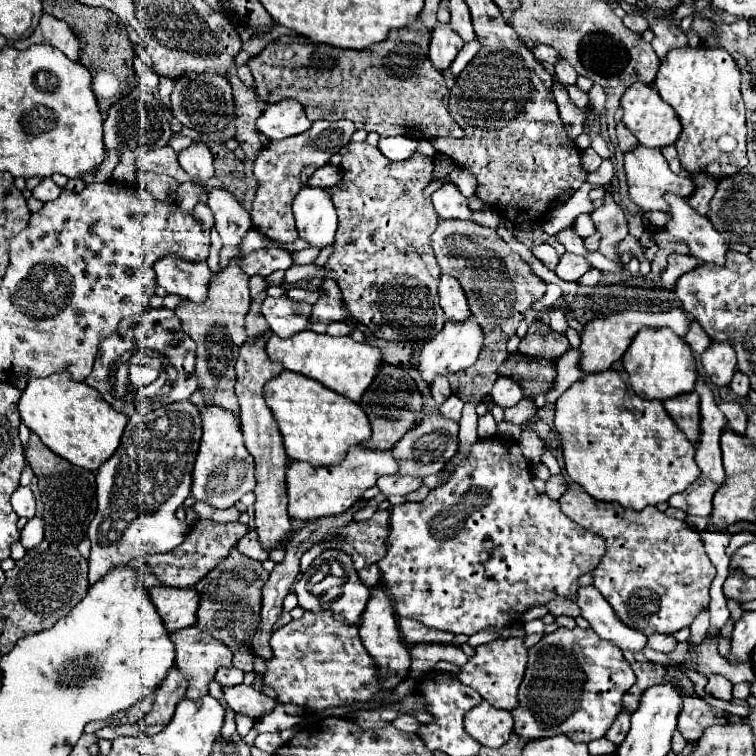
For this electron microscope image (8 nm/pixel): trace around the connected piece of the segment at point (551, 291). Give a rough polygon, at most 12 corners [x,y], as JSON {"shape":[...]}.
{"shape":[[548,285],[544,299],[534,305],[534,313],[546,311],[562,297],[558,285]]}

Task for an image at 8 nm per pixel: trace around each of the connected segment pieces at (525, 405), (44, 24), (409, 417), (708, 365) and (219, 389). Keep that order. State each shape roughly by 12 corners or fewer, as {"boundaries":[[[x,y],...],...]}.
{"boundaries":[[[530,399],[506,409],[508,423],[522,425],[538,413]],[[42,15],[28,39],[14,43],[26,49],[48,43],[78,61],[78,39],[62,19]],[[382,365],[360,405],[362,447],[392,449],[414,427],[422,395],[408,371]],[[728,343],[702,353],[702,369],[716,387],[728,387],[736,353]],[[234,261],[202,305],[176,315],[198,345],[204,405],[240,415],[234,393],[246,341],[248,275]]]}

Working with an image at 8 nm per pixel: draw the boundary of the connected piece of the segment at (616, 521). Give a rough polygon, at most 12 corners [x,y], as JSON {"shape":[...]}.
{"shape":[[568,487],[562,513],[606,539],[594,587],[646,637],[690,627],[716,567],[656,507]]}

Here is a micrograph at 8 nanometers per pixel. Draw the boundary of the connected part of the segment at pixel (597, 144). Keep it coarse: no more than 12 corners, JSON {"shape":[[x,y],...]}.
{"shape":[[586,133],[592,137],[592,149],[602,159],[610,159],[606,141],[596,133]]}

